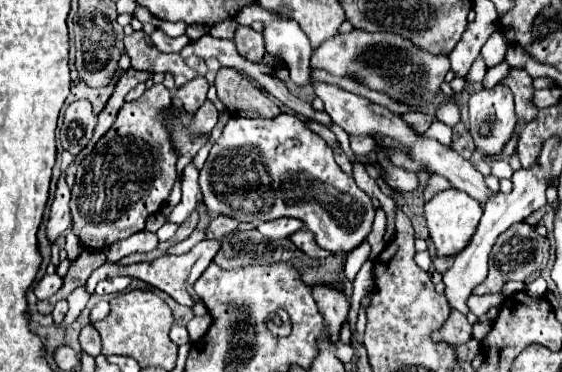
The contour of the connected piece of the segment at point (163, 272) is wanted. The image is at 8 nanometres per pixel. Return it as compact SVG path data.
M206 239L206 241L198 243L198 245L194 245L194 247L192 247L188 253L184 253L184 255L164 255L164 257L158 257L156 261L152 261L152 263L136 263L136 265L126 265L126 267L116 265L116 263L104 263L104 265L102 265L100 269L96 269L96 271L90 275L90 279L86 281L88 293L92 295L96 283L102 281L102 279L110 279L110 277L118 277L118 275L130 275L130 277L138 277L138 279L142 279L142 281L146 281L146 283L150 283L150 285L166 291L166 293L168 293L172 299L176 299L178 303L192 307L194 303L201 301L194 291L194 283L202 273L204 273L204 269L212 263L212 259L216 257L220 245L222 245L222 243L220 243L218 239Z

